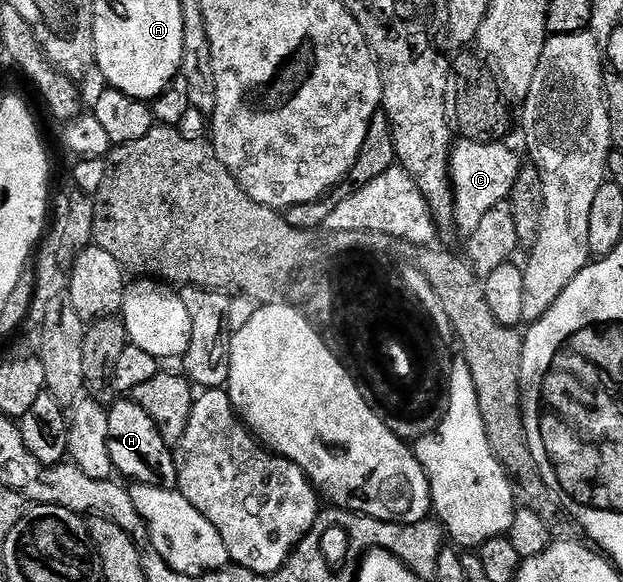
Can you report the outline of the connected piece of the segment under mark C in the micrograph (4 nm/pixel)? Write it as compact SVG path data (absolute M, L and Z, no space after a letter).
M472 139L458 140L451 151L451 186L455 193L455 222L463 233L470 233L481 225L485 213L510 196L519 176L521 160L517 152L507 147L506 142L475 142Z

